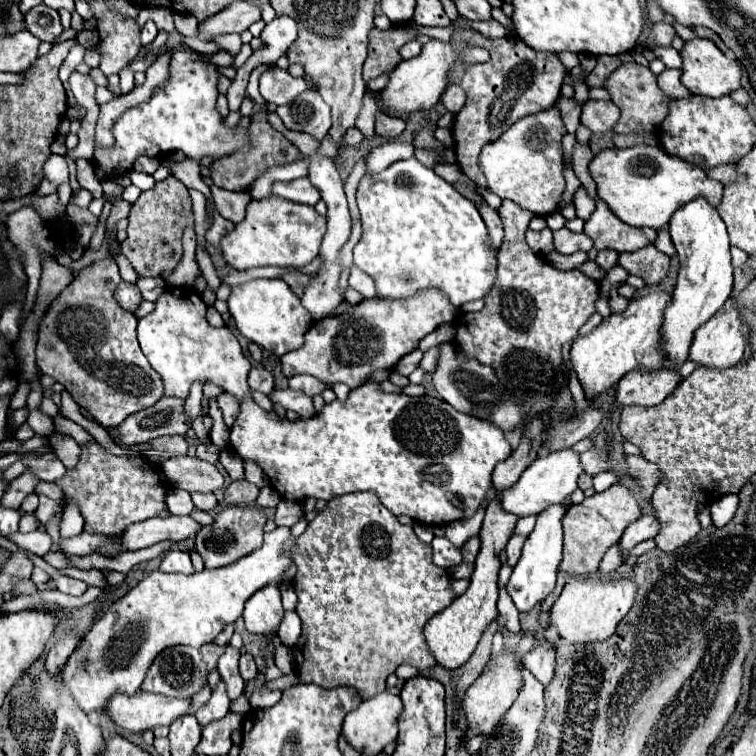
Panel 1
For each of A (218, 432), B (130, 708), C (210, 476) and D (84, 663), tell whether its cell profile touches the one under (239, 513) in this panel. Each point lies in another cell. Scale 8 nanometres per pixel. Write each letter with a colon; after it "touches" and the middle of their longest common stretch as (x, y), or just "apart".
A: apart
B: apart
C: apart
D: touches (240, 557)

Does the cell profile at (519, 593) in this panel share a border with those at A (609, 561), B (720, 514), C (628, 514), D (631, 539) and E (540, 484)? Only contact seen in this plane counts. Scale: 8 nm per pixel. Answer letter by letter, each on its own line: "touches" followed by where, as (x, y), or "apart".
A: apart
B: apart
C: touches (562, 538)
D: apart
E: touches (550, 505)

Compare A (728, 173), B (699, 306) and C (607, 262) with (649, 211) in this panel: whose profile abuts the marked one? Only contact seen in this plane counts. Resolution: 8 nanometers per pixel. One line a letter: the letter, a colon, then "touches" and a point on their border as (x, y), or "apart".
A: touches (713, 178)
B: touches (687, 203)
C: apart

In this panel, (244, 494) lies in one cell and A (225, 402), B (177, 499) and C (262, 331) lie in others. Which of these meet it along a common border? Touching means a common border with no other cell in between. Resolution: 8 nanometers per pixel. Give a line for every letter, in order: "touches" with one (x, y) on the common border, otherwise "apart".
A: apart
B: apart
C: apart

